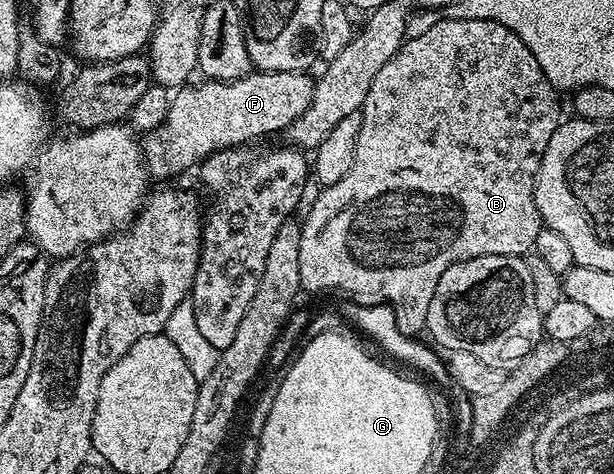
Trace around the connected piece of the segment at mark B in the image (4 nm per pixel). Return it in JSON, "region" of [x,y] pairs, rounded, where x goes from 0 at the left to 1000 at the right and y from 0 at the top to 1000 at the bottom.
{"region":[[[718,38],[712,55],[699,55],[686,80],[658,82],[656,95],[640,114],[614,165],[607,165],[607,181],[601,181],[601,198],[594,198],[594,215],[588,230],[588,283],[581,283],[581,325],[575,325],[575,350],[568,350],[568,367],[555,376],[542,392],[526,397],[521,414],[507,430],[500,447],[500,466],[492,466],[489,485],[489,595],[492,614],[539,616],[554,608],[560,627],[588,641],[629,641],[645,662],[647,688],[653,703],[666,711],[681,711],[695,688],[699,671],[699,637],[705,637],[705,612],[712,612],[712,595],[718,595],[718,578],[731,570],[746,549],[783,544],[785,540],[850,540],[857,542],[875,511],[875,494],[881,479],[875,426],[871,424],[871,380],[878,371],[881,333],[888,325],[888,308],[894,308],[894,291],[910,270],[910,211],[904,179],[894,175],[875,122],[822,55],[801,42],[730,42]]]}

